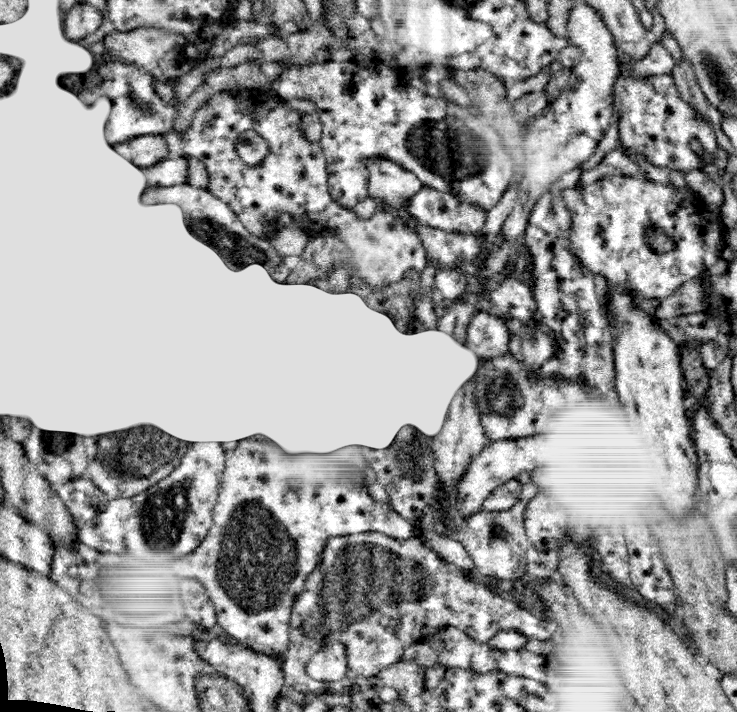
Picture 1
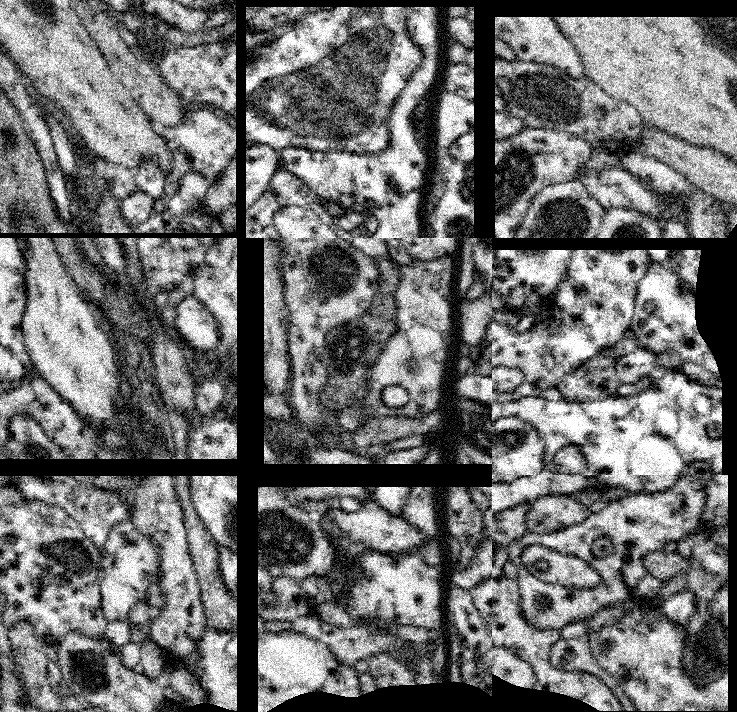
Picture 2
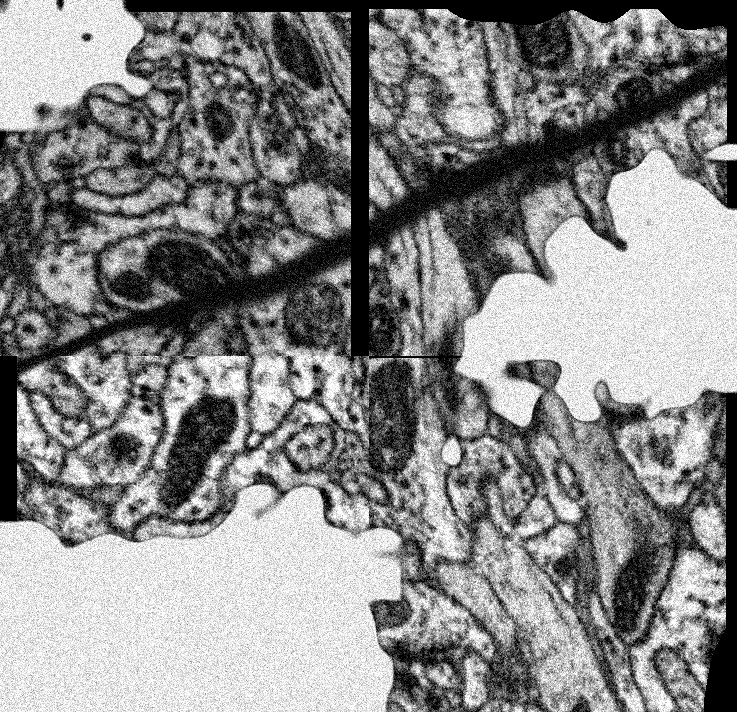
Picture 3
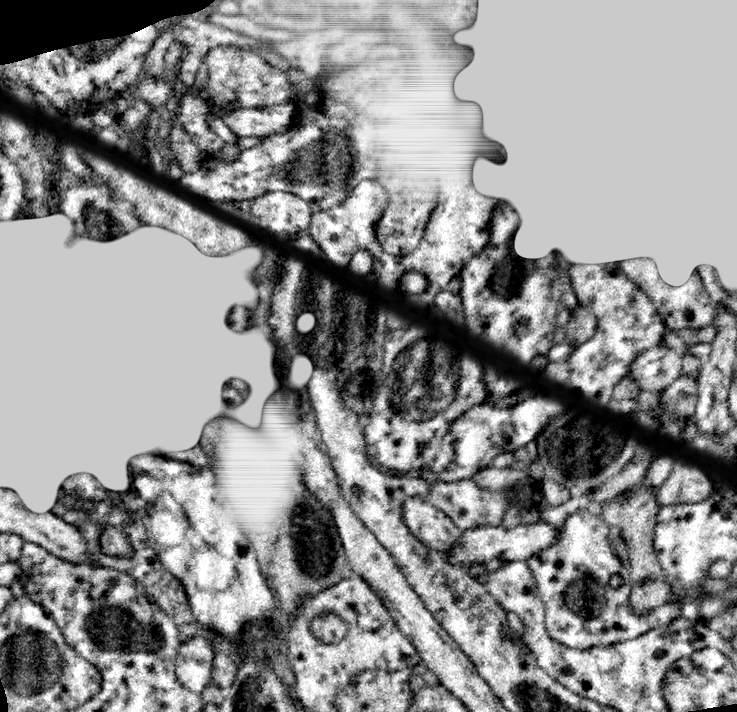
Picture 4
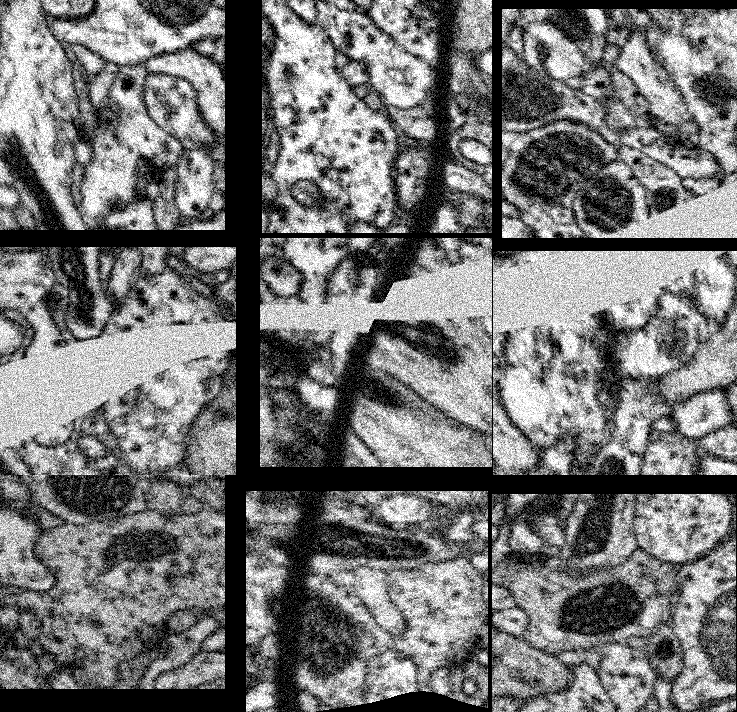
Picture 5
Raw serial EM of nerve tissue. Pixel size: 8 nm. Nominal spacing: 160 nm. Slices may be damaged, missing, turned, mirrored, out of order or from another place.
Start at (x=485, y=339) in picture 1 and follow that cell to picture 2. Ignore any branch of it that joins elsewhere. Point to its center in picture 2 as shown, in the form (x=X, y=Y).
(x=195, y=322)

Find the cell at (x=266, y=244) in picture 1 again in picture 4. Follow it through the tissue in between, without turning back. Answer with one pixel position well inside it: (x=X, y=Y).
(x=585, y=445)

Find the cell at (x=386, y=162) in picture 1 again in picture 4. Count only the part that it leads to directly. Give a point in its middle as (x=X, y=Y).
(x=474, y=547)

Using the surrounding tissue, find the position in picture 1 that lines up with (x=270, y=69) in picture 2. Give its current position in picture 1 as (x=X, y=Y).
(x=418, y=613)

